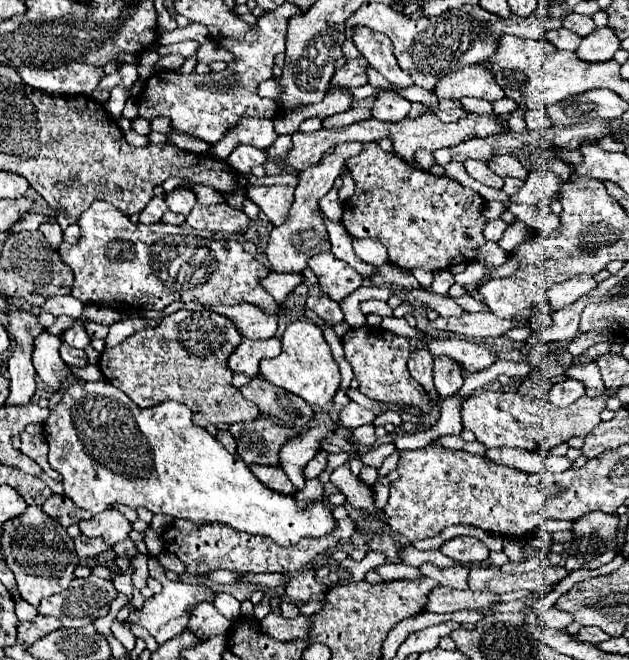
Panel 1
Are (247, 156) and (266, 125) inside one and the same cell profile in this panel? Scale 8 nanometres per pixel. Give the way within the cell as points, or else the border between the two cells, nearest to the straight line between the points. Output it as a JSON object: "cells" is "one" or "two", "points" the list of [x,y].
{"cells":"two","points":[[226,160],[234,151],[234,149],[238,148],[238,146],[240,145],[250,145],[259,149],[266,149]]}

